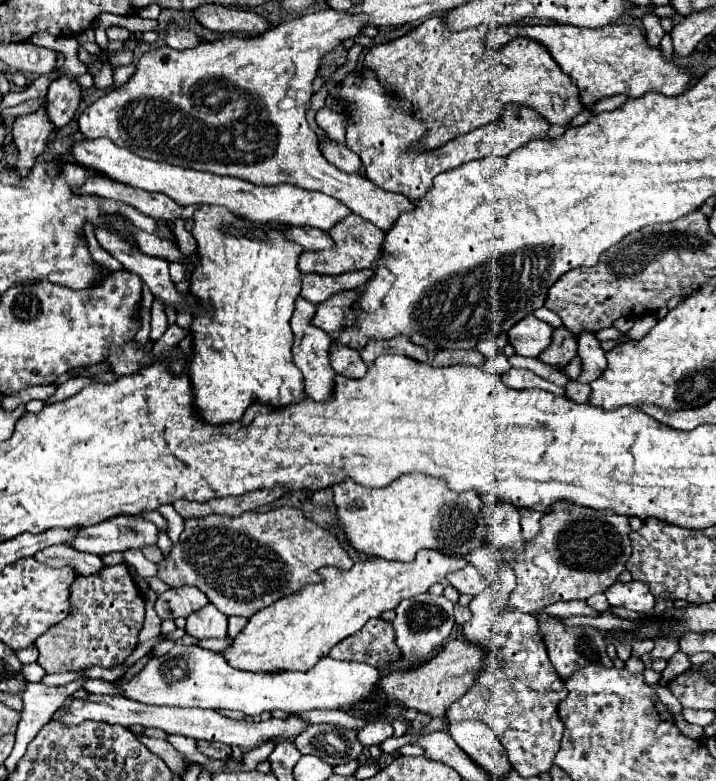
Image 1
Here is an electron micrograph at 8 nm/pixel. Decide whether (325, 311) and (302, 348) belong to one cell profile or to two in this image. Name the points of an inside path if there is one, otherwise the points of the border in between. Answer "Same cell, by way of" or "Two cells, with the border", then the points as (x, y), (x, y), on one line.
Two cells, with the border (315, 305), (315, 314), (314, 317), (311, 319), (311, 325), (317, 326), (319, 329), (324, 330), (324, 332), (327, 332), (331, 337), (333, 337)

